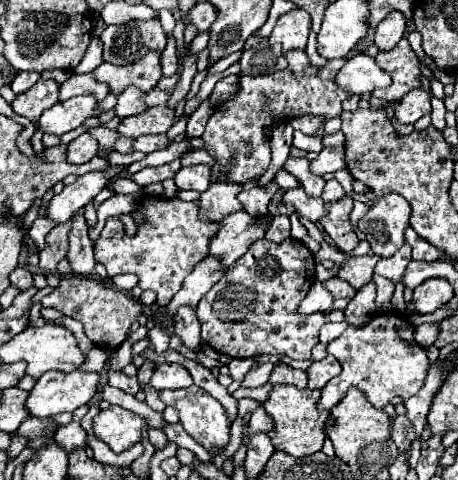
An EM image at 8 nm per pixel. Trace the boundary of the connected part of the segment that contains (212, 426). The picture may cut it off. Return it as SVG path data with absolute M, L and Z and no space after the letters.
M192 385L192 387L186 387L186 389L164 389L160 391L160 399L166 403L166 405L172 405L174 409L178 409L180 413L180 423L182 427L186 429L186 433L196 439L204 449L212 449L212 447L226 447L228 445L228 439L230 439L230 421L228 417L224 415L224 407L220 407L220 403L208 395L204 389Z

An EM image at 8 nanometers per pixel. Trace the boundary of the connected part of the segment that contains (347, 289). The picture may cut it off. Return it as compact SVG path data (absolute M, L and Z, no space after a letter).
M340 277L324 281L324 287L334 295L334 299L342 299L342 297L352 299L356 295L356 289L350 283L346 283L344 279L340 279Z

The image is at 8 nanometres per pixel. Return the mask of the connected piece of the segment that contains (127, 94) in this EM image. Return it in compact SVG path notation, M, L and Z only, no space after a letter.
M126 87L120 97L118 97L118 105L116 105L116 115L118 117L130 117L130 115L140 115L144 113L148 107L144 103L146 93L138 87Z

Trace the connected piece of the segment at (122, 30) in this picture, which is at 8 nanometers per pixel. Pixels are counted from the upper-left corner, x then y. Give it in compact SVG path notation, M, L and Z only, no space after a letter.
M136 19L124 25L108 25L100 39L104 43L104 61L116 65L136 63L146 51L162 51L166 45L166 33L158 19Z

